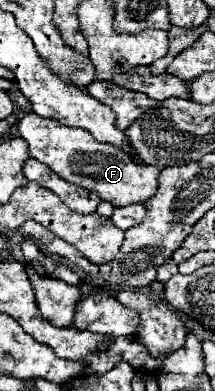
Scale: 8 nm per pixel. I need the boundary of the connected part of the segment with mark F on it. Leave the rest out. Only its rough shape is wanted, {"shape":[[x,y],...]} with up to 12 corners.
{"shape":[[25,115],[33,159],[115,207],[145,203],[157,167],[85,129]]}

